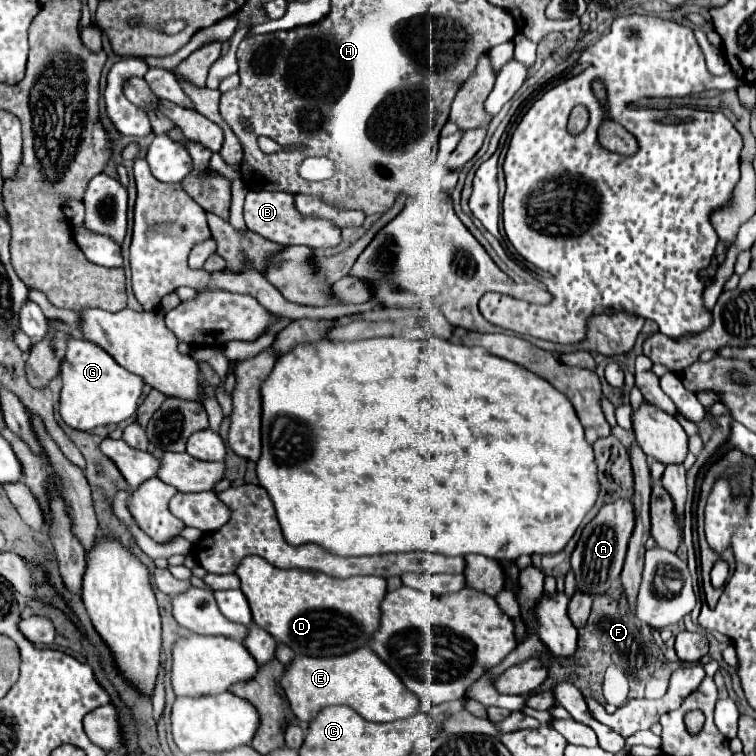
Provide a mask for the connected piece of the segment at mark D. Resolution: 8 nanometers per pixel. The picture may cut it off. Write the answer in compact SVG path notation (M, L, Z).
M248 556L236 570L240 578L240 590L244 592L252 618L258 626L270 632L278 642L290 646L296 654L304 656L340 656L356 648L368 646L370 636L380 626L380 602L386 596L386 580L378 576L350 576L344 580L326 576L316 570L280 570L260 556Z

